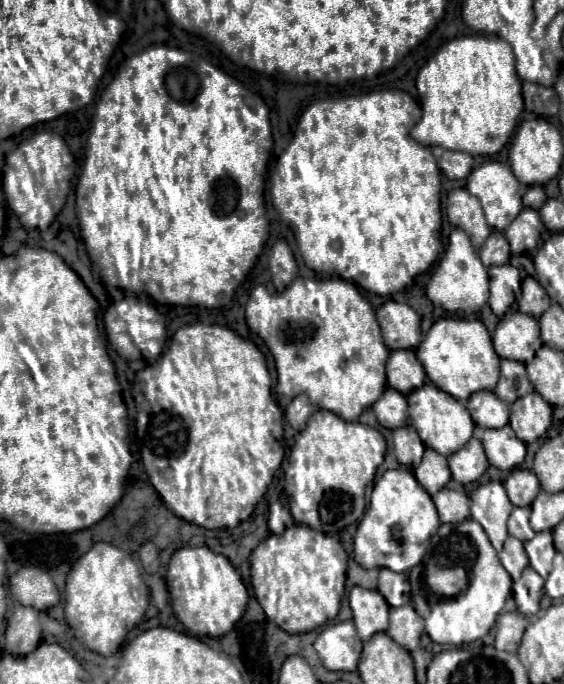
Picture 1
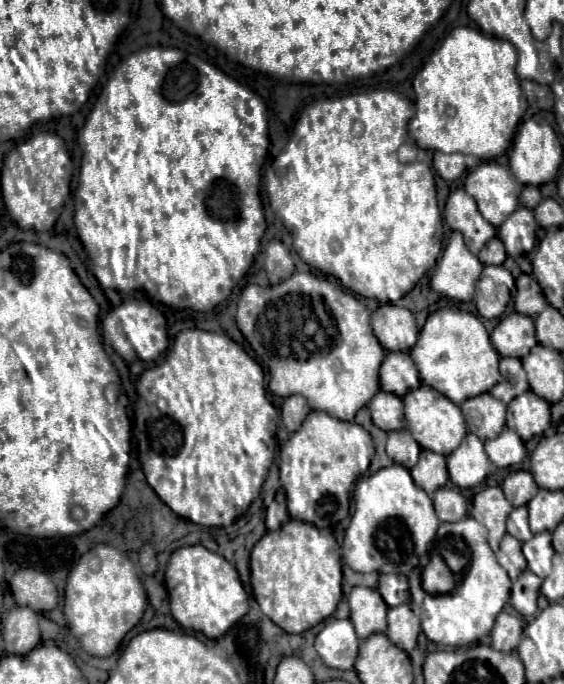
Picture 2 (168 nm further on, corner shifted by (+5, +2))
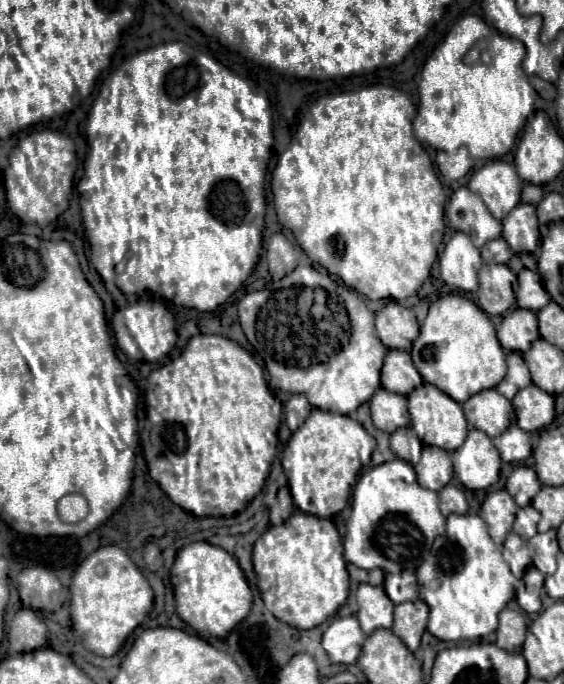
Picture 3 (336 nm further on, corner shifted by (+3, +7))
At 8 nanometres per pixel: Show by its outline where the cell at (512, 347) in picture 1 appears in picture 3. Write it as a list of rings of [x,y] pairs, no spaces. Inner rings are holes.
[[[515,308],[505,314],[497,338],[507,352],[525,352],[529,350],[531,342],[539,338],[537,330],[537,314],[533,310]]]

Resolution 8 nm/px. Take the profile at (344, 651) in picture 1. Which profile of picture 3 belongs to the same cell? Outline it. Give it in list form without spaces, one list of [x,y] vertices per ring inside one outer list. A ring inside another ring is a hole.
[[[355,616],[335,618],[323,634],[323,648],[329,658],[337,664],[355,664],[365,642],[365,634],[361,632]]]

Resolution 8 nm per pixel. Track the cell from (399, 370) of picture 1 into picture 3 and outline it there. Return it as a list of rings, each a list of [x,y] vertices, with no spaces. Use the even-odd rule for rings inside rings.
[[[389,350],[385,356],[383,370],[381,370],[381,386],[389,392],[407,396],[413,388],[417,388],[421,384],[423,384],[423,378],[419,376],[417,368],[413,366],[409,352]]]

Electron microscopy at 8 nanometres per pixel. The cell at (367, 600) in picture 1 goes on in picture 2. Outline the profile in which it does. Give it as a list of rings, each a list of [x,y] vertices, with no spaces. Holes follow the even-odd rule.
[[[353,587],[349,595],[351,607],[351,623],[355,625],[355,633],[361,639],[367,639],[373,633],[387,631],[387,603],[379,597],[377,589],[369,587]]]

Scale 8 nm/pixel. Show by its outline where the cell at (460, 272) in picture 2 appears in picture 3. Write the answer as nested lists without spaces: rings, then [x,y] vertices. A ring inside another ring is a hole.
[[[457,232],[447,244],[439,258],[439,272],[445,284],[463,290],[475,292],[477,290],[477,272],[483,260],[479,250],[473,246],[469,236]]]

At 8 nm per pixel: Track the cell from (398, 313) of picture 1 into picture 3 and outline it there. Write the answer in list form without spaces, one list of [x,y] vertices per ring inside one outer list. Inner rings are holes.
[[[387,302],[375,314],[375,328],[377,328],[379,340],[387,348],[399,348],[407,352],[411,350],[411,344],[419,334],[415,312],[397,302]]]

